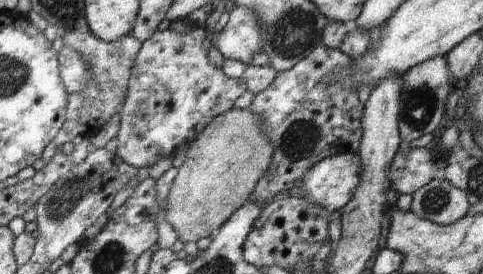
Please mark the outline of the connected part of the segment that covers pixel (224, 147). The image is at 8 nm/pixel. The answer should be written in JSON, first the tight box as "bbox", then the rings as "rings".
{"bbox":[165,108,273,244],"rings":[[[233,108],[214,117],[188,145],[185,161],[172,183],[165,209],[165,221],[173,228],[178,240],[183,244],[197,243],[202,238],[212,237],[216,230],[228,222],[234,211],[243,207],[251,197],[256,183],[266,174],[273,155],[269,138],[260,132],[260,126],[257,114]]]}

